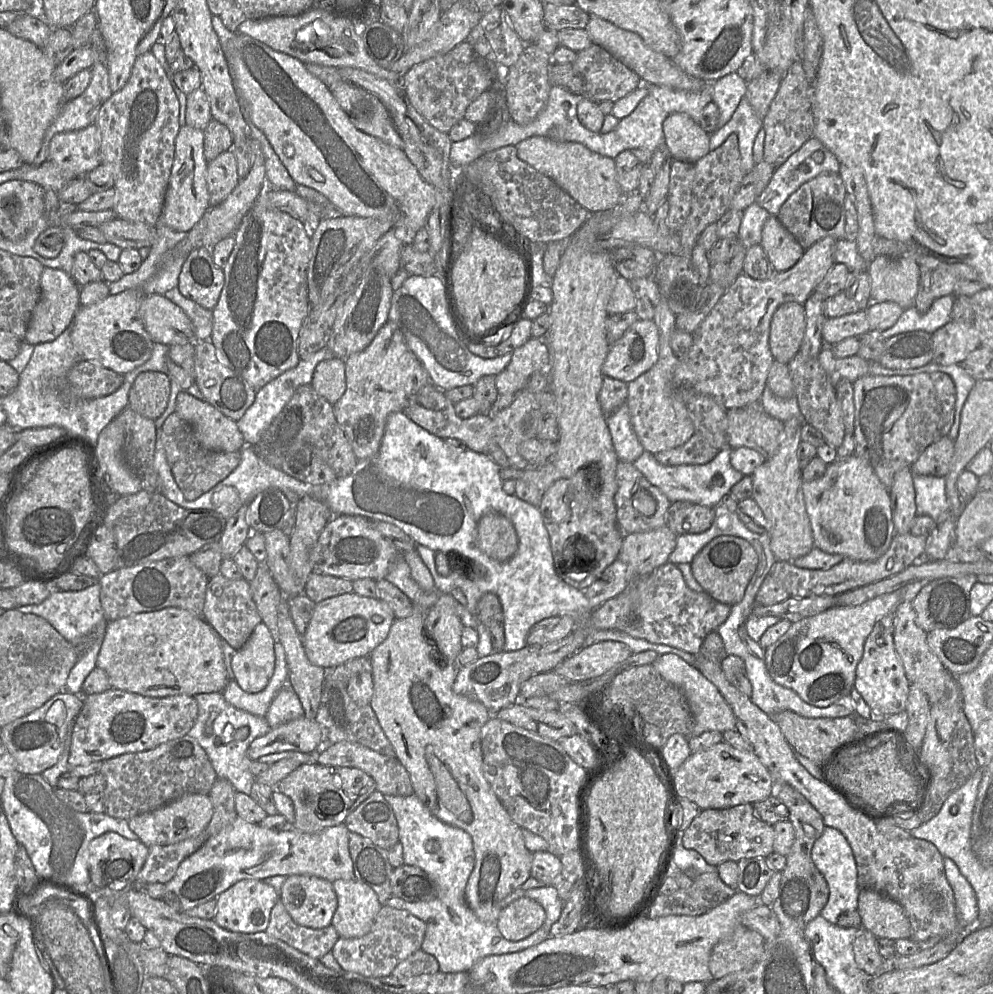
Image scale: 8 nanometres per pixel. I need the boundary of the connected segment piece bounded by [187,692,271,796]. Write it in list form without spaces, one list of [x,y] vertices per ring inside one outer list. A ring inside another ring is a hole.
[[[222,692],[200,693],[194,696],[198,704],[198,716],[193,727],[187,733],[195,738],[205,750],[218,778],[229,781],[236,791],[250,796],[255,776],[250,771],[251,759],[247,751],[251,742],[265,735],[270,729],[265,717],[256,716],[229,704]],[[211,713],[217,715],[212,721],[213,734],[205,732]]]

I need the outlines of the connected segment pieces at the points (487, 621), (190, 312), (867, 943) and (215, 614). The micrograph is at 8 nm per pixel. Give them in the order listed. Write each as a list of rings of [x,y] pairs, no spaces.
[[[486,593],[480,598],[477,604],[477,620],[489,632],[494,652],[502,652],[505,640],[503,609],[495,594]]]
[[[178,288],[165,292],[164,296],[178,305],[189,317],[196,341],[209,340],[213,327],[213,312],[184,297]]]
[[[860,927],[854,939],[853,953],[858,968],[869,976],[878,974],[885,967],[886,960],[878,952],[877,938],[867,929]]]
[[[221,573],[208,579],[203,618],[235,650],[244,646],[257,624],[262,622],[252,599],[249,582],[245,579],[232,580]]]

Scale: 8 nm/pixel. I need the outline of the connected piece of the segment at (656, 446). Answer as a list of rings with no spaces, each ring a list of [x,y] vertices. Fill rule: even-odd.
[[[661,296],[653,317],[659,335],[658,359],[649,370],[627,383],[626,404],[633,431],[643,449],[653,455],[683,445],[695,432],[686,404],[671,393],[671,378],[678,363],[677,356],[670,348],[675,319],[676,315],[671,311],[667,300]]]

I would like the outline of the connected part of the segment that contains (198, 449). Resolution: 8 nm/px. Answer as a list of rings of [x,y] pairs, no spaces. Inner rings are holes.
[[[174,411],[162,426],[162,444],[175,482],[186,500],[192,501],[223,481],[239,464],[241,451],[219,452],[205,449],[196,439],[191,425]]]

